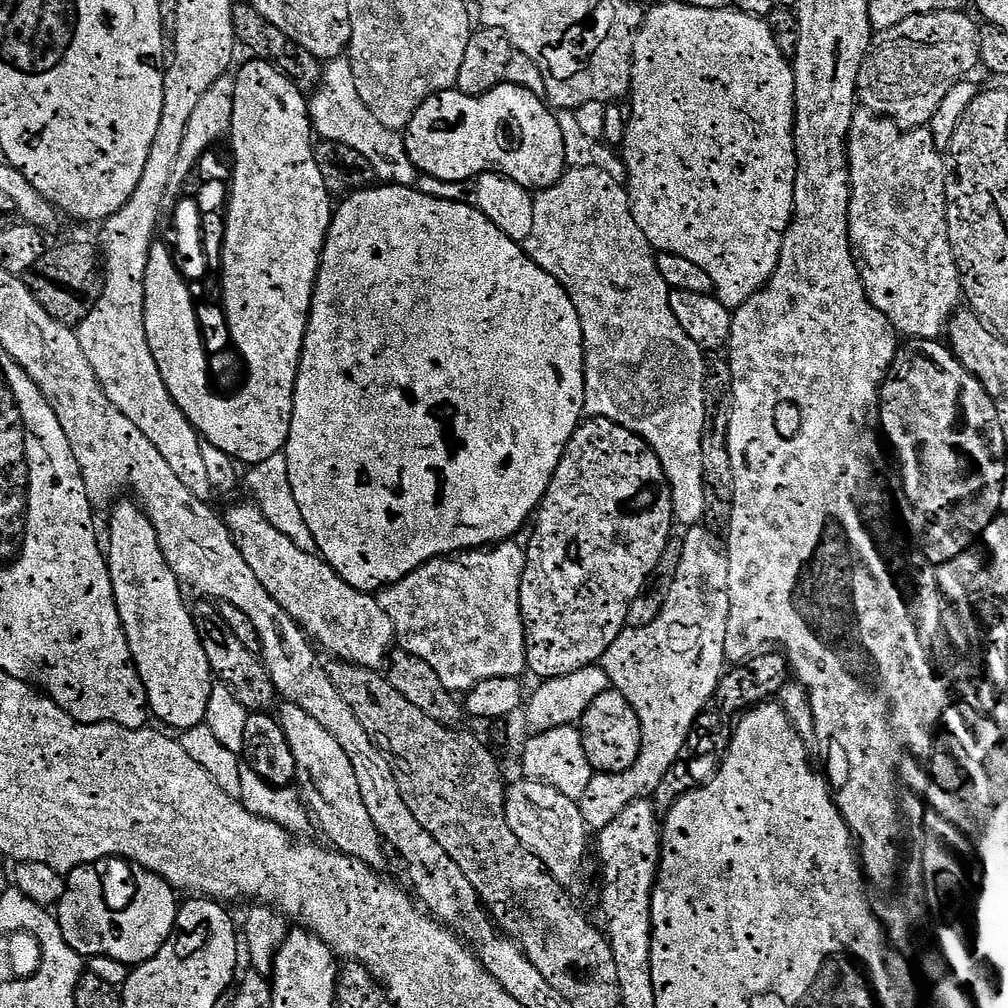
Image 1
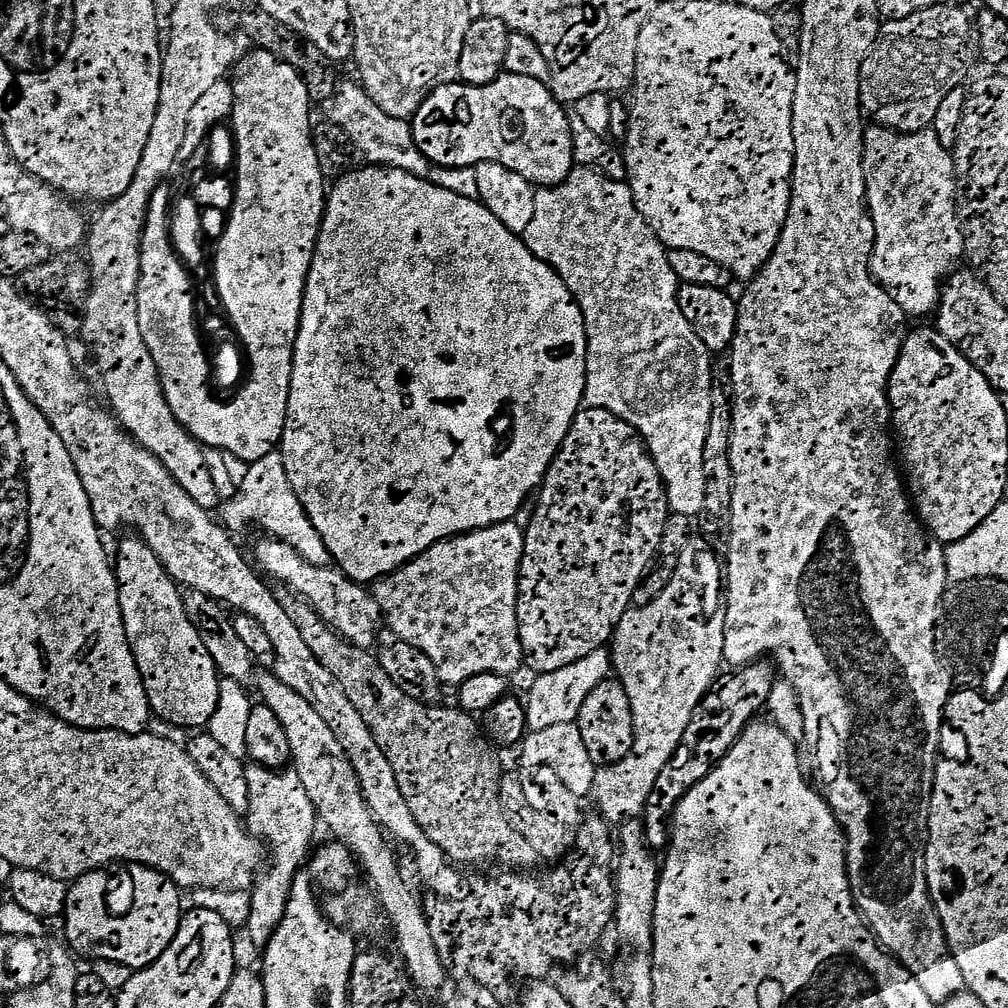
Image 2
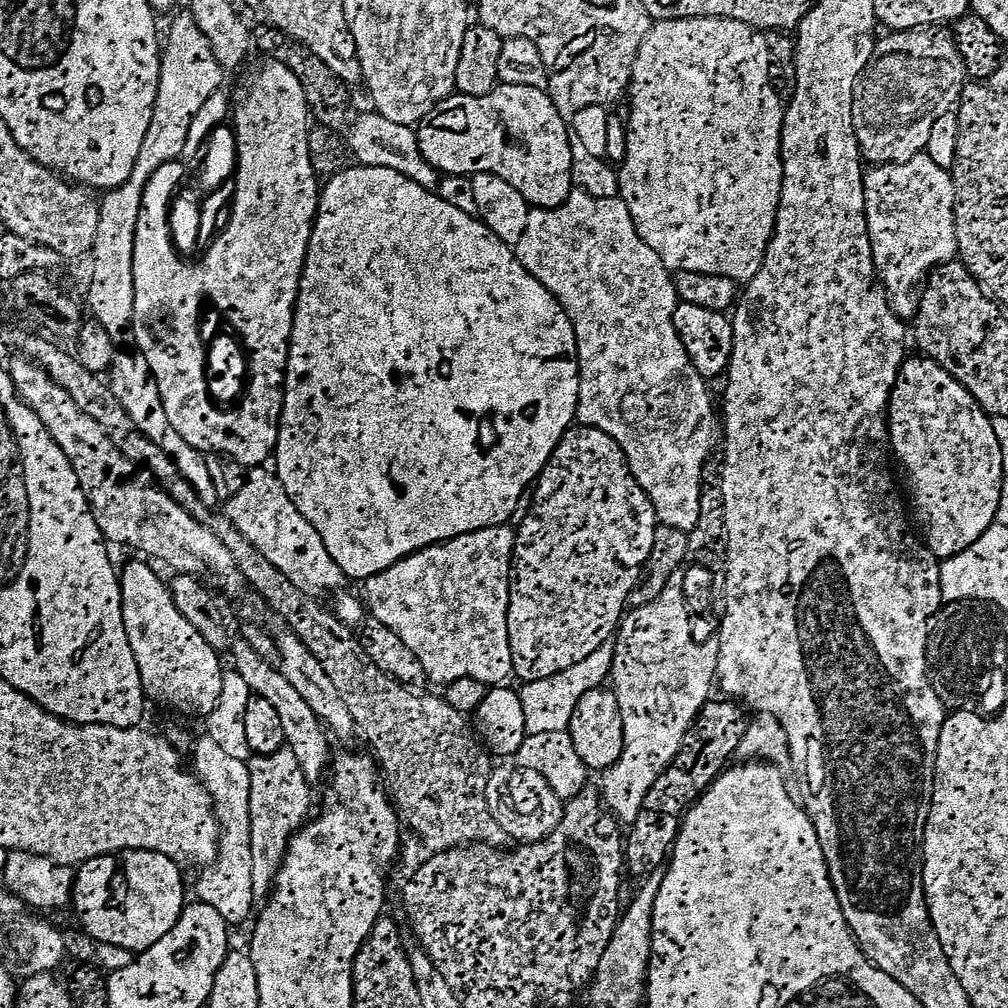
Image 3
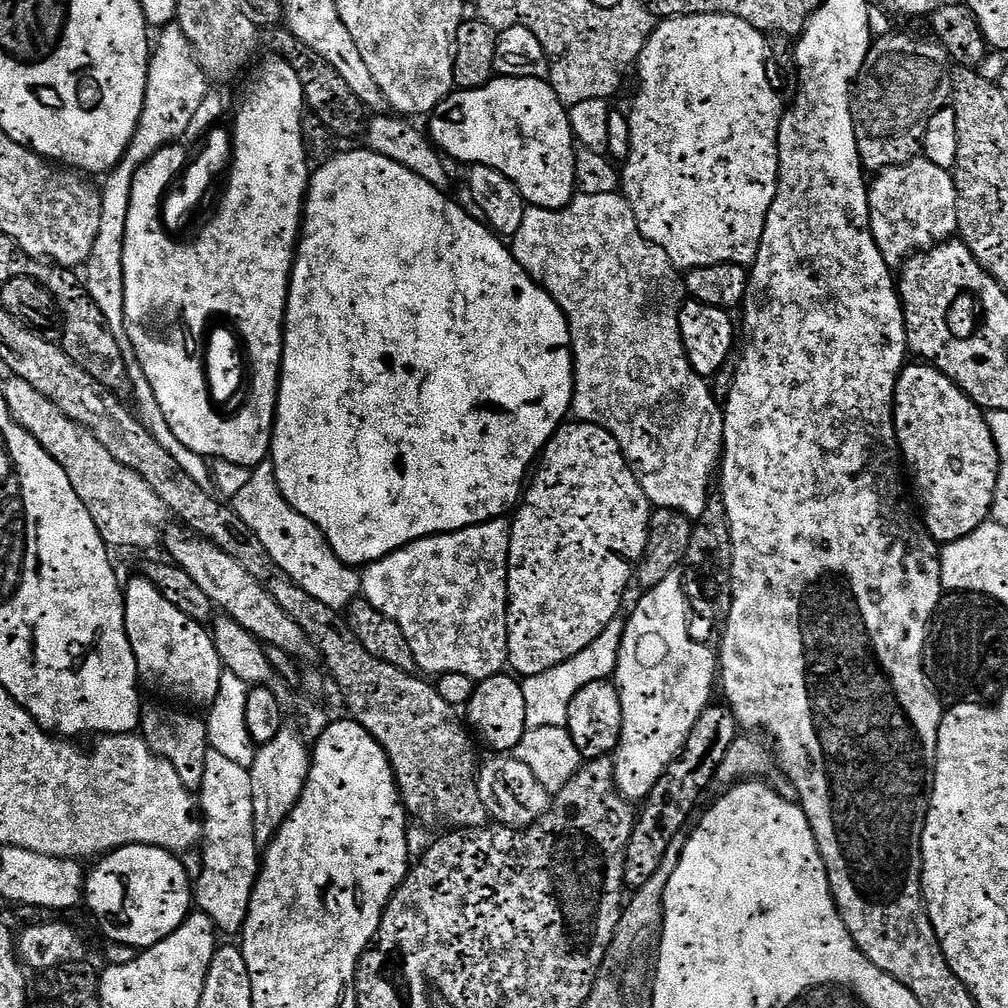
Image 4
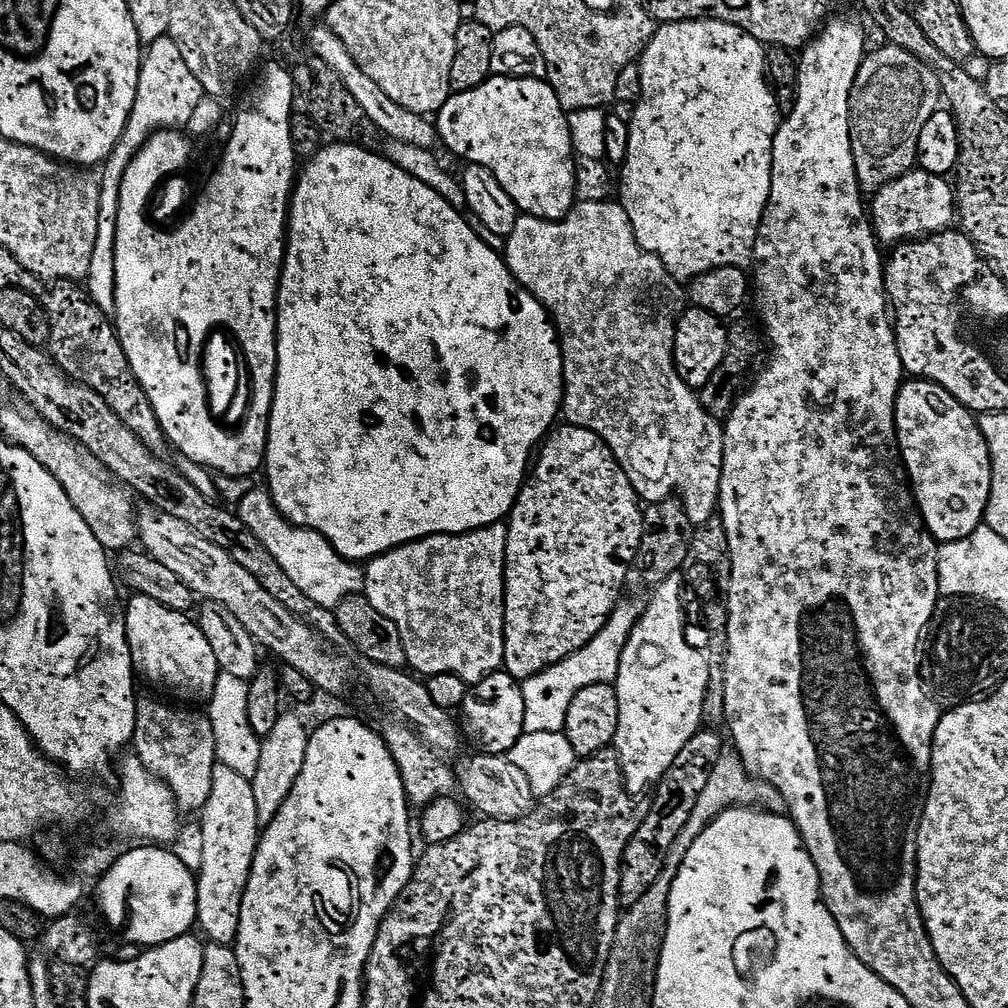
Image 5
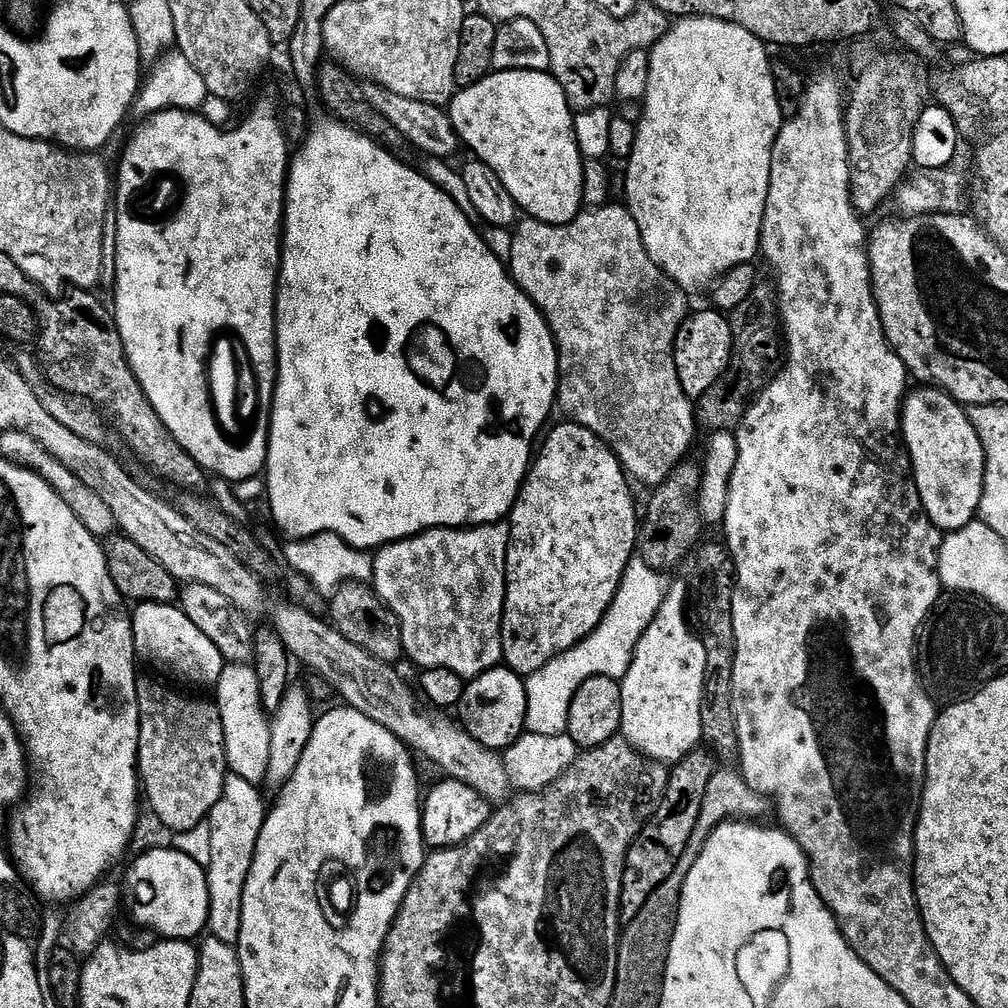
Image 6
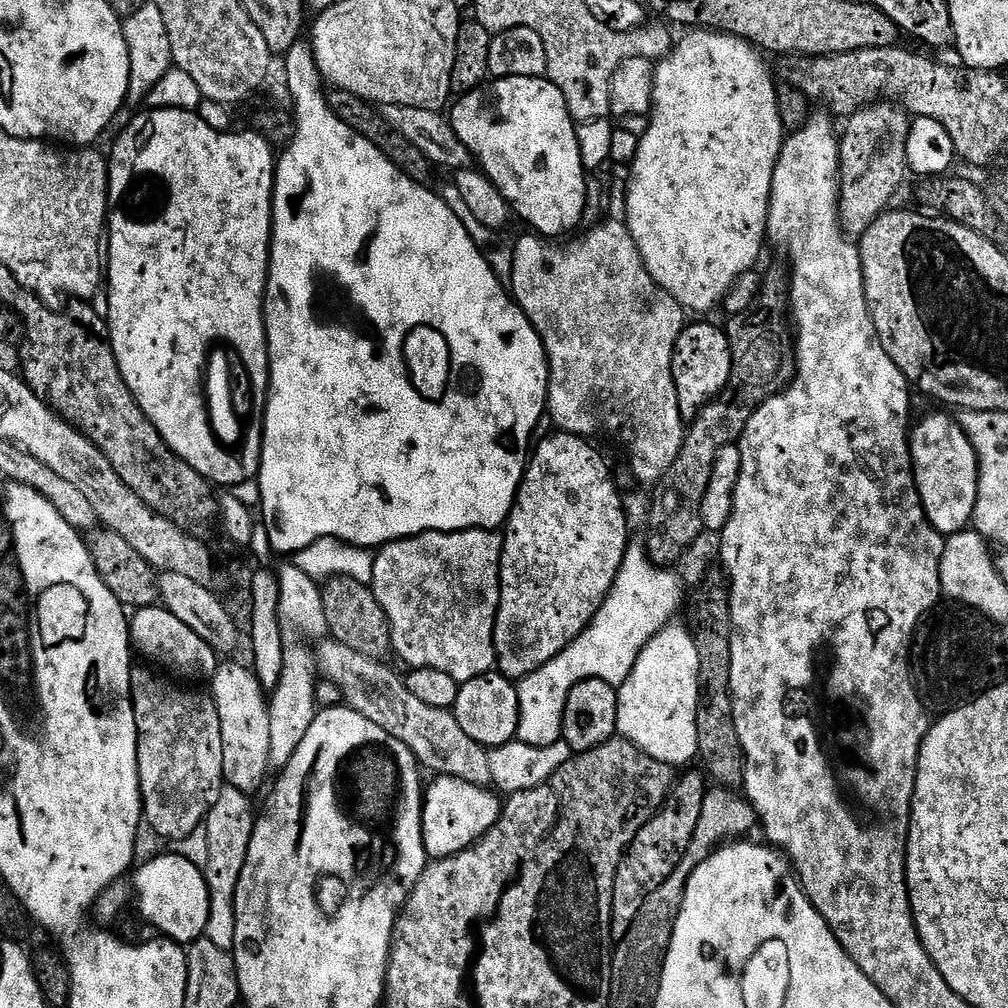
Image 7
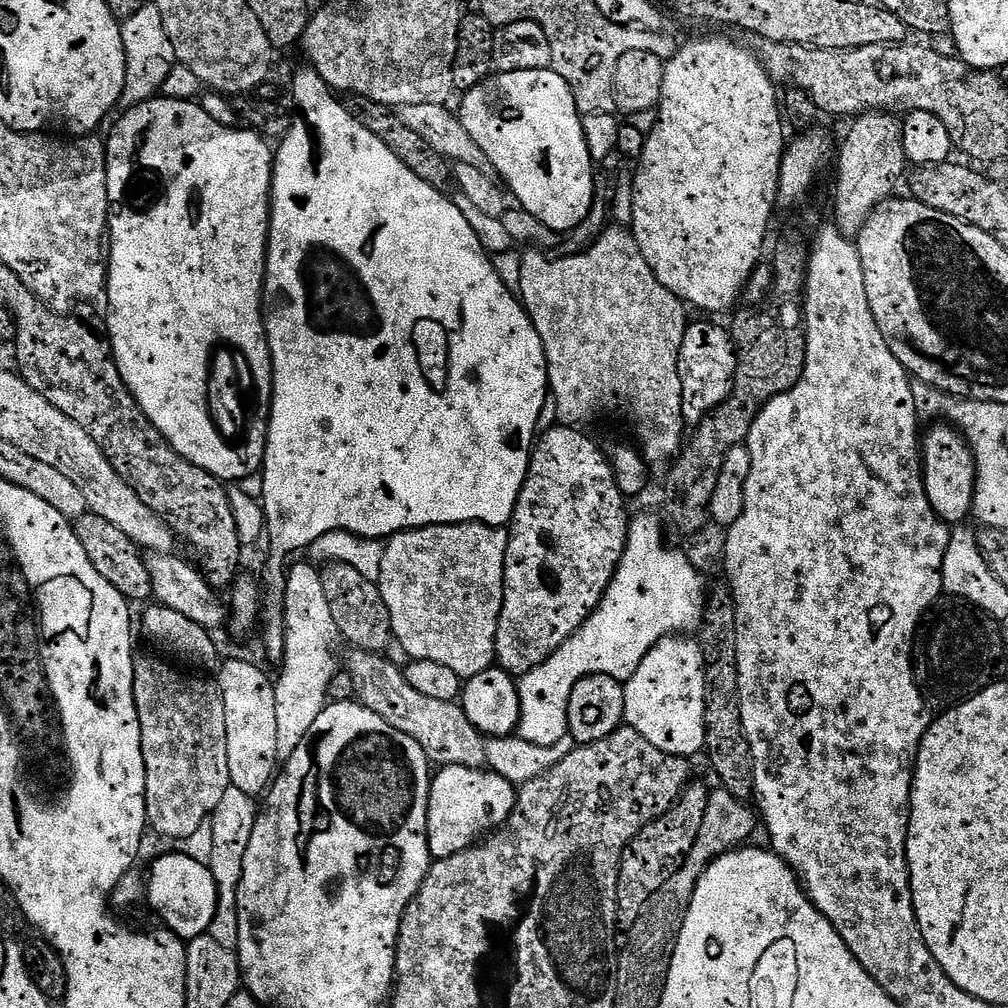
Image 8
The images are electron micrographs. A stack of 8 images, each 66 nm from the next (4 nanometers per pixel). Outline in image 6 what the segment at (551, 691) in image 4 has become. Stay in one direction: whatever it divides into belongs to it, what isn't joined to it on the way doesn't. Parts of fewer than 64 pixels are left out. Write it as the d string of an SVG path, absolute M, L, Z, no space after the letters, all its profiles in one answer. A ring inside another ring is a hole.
M633 558L630 561L614 594L614 602L610 602L602 622L598 622L594 631L585 640L575 644L569 652L555 656L545 668L533 672L525 679L525 729L528 732L547 736L565 735L570 718L570 702L574 694L578 694L582 682L595 676L618 681L624 679L642 634L660 613L665 591L666 580L661 573L646 566L642 559Z

